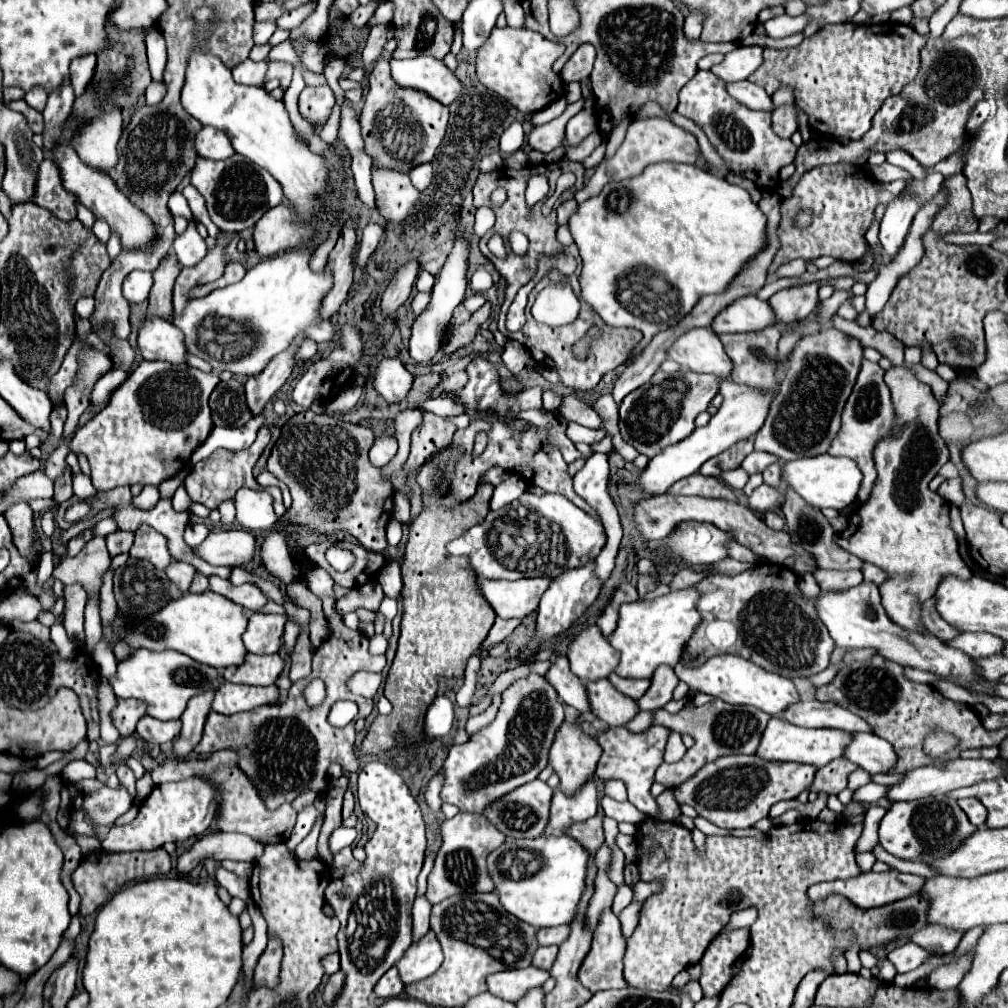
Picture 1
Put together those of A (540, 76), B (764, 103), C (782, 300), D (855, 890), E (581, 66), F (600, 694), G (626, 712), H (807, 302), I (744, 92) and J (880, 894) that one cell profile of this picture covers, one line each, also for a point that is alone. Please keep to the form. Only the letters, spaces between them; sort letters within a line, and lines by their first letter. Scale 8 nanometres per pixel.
A
B I
C H
D J
E
F G

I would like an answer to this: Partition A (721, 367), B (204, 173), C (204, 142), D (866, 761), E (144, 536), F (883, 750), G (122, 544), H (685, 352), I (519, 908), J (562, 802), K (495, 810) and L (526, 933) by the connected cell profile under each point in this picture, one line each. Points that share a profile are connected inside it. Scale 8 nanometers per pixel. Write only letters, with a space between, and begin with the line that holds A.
A H
B
C
D F
E
G
I
J
K
L

